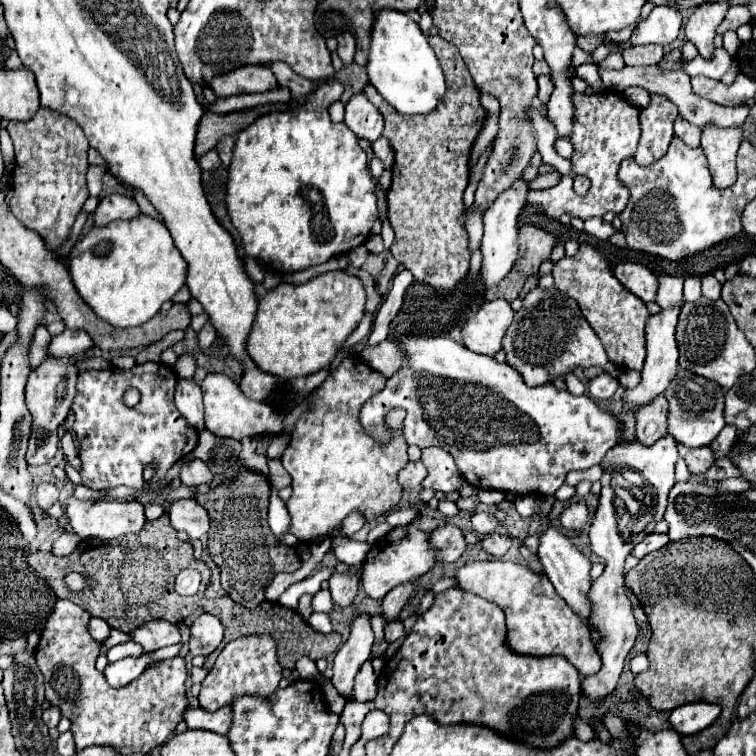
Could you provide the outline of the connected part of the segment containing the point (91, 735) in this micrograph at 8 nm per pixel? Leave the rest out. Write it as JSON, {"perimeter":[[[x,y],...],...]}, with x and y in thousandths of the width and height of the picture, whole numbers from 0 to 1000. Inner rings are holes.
{"perimeter":[[[74,795],[48,856],[61,925],[74,935],[79,933],[82,946],[93,948],[103,993],[119,985],[143,985],[156,996],[198,996],[212,988],[241,954],[249,896],[243,872],[220,872],[209,882],[193,885],[172,909],[151,911],[140,903],[138,890],[124,882],[135,851],[124,848],[116,837],[116,819],[119,813],[95,795]]]}

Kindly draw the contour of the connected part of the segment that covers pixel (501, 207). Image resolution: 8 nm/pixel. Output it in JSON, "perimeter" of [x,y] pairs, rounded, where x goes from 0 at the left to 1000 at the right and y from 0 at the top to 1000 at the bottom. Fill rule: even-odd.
{"perimeter":[[[685,237],[677,242],[675,250],[664,253],[656,266],[643,276],[640,282],[640,316],[638,316],[638,374],[640,380],[659,377],[661,369],[672,364],[683,345],[683,313],[685,313],[685,287],[690,274],[696,271],[696,255],[698,255],[698,242],[693,237]]]}

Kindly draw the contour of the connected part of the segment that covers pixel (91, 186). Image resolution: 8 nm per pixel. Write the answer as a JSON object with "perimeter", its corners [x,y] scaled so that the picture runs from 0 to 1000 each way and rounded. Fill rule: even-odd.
{"perimeter":[[[127,218],[116,221],[116,253],[119,253],[119,261],[130,261],[132,258],[135,234],[138,234],[138,224],[135,221],[127,221]]]}

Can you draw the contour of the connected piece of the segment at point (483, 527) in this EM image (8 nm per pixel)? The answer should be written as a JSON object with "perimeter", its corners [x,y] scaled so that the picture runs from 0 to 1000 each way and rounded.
{"perimeter":[[[630,676],[630,679],[624,679],[624,700],[627,700],[632,708],[646,708],[646,705],[651,705],[656,697],[659,697],[659,687],[656,687],[651,679],[643,679],[643,676]]]}

